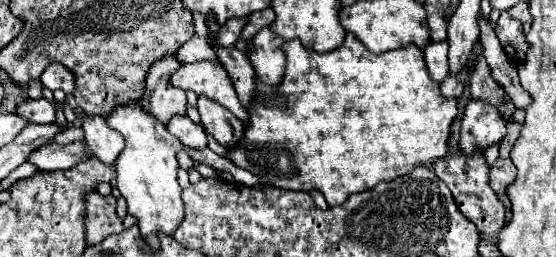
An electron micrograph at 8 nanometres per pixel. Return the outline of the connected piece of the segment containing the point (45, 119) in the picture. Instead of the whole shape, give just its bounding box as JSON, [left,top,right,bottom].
[16,99,56,123]

